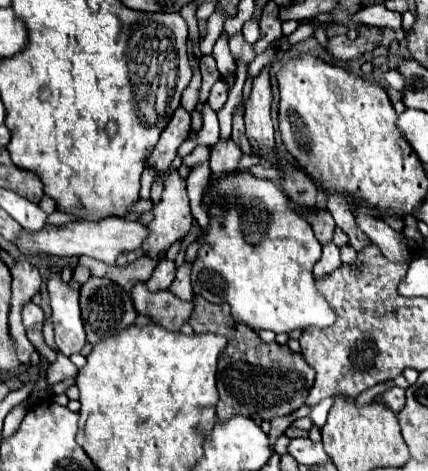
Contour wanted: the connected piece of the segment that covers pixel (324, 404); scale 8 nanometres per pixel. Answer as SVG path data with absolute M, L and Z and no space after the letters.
M329 397L329 399L323 399L323 401L321 401L319 405L315 405L315 407L301 407L301 409L297 409L297 413L293 413L291 417L293 417L293 419L311 417L311 419L315 421L317 427L323 427L323 425L325 425L325 419L327 419L327 413L329 413L329 409L331 409L331 405L333 405L333 399Z

